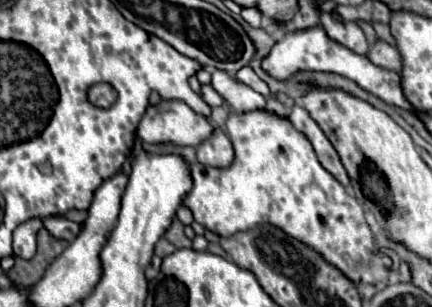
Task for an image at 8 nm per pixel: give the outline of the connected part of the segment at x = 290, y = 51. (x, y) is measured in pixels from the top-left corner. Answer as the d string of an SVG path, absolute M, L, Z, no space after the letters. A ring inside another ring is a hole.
M322 27L306 29L306 31L296 31L296 33L286 33L272 47L272 53L262 61L262 67L270 75L274 75L278 79L286 79L288 75L292 75L298 69L334 71L334 73L340 73L340 75L356 81L362 89L374 93L376 97L380 97L388 105L396 105L396 107L404 107L404 109L412 107L412 105L408 105L408 101L406 101L406 97L404 97L404 93L400 89L400 75L398 73L392 73L388 69L380 69L378 65L372 65L364 55L356 55L356 53L348 51L346 47L342 47L340 43L328 39Z

